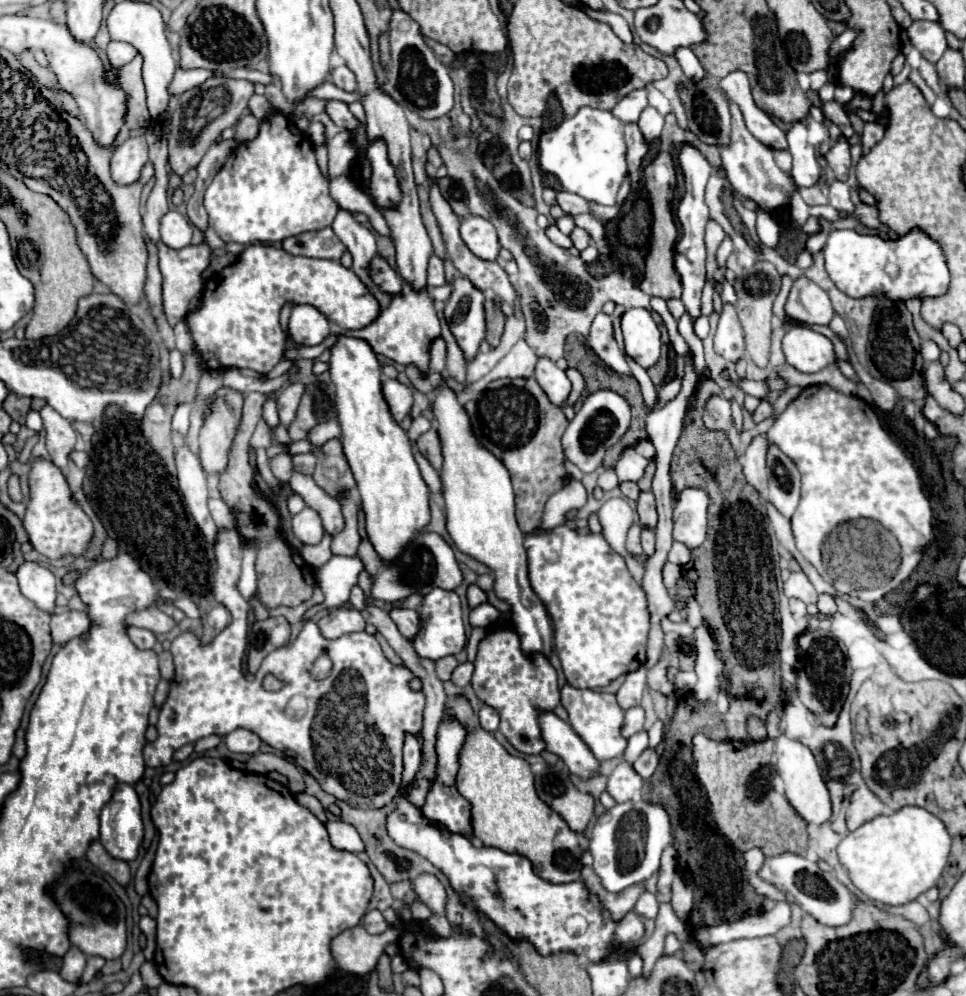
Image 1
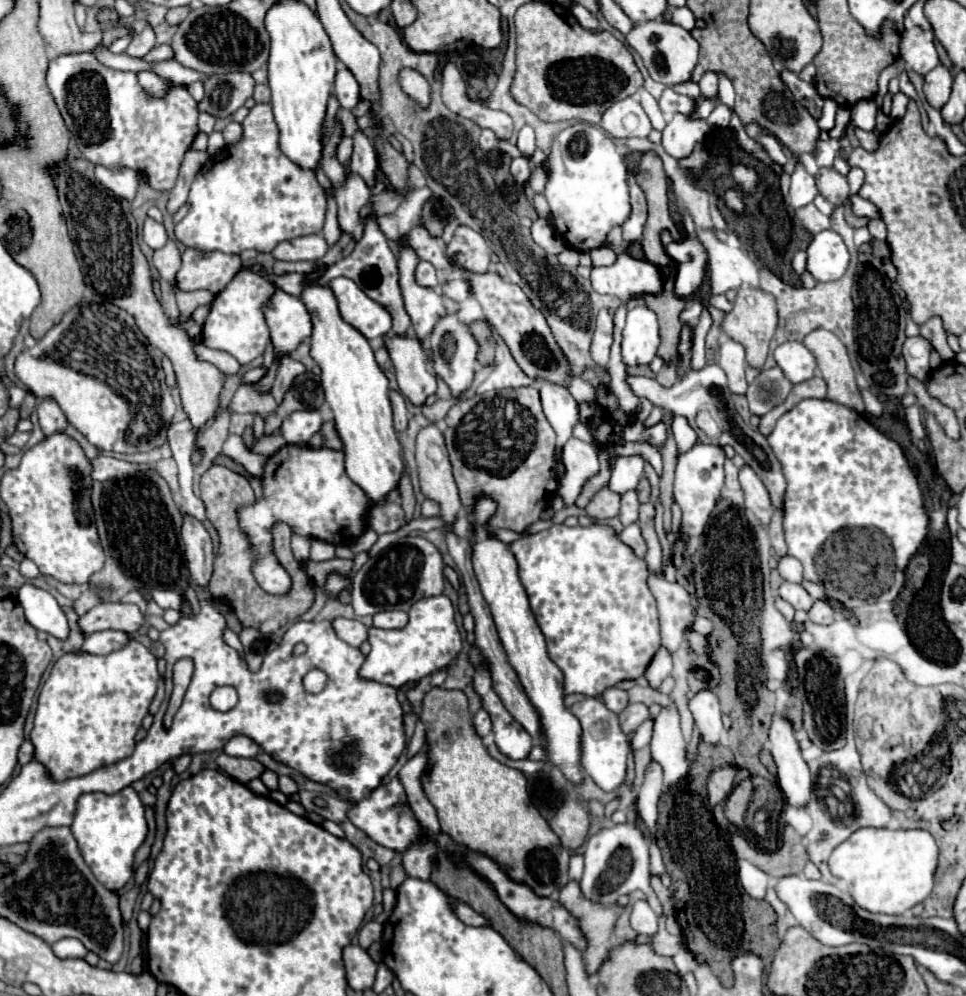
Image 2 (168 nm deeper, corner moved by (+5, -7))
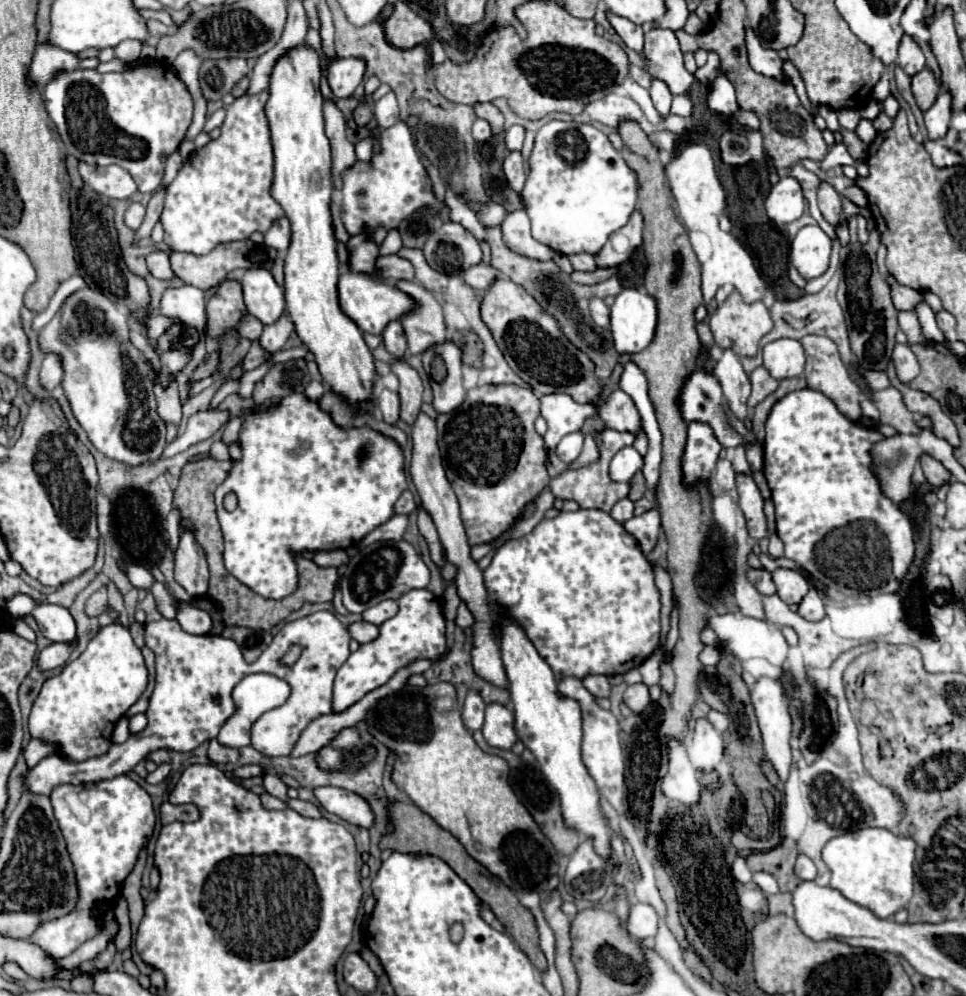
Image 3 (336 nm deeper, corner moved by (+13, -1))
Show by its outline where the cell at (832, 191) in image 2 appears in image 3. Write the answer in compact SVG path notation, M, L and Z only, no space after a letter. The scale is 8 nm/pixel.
M821 183L819 191L817 191L817 203L819 203L819 211L823 215L823 219L837 227L841 223L841 197L839 193L829 185L829 183Z

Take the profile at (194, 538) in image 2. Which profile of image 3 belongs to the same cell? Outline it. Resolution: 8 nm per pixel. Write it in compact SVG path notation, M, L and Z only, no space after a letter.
M191 531L181 533L179 549L175 551L175 581L191 595L207 593L207 563L205 555Z

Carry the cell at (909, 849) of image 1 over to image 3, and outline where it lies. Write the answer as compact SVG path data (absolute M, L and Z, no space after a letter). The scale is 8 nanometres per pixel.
M865 827L839 835L823 847L823 861L831 869L829 887L843 893L849 901L869 909L879 919L889 919L907 905L913 893L915 841L893 835L887 829Z

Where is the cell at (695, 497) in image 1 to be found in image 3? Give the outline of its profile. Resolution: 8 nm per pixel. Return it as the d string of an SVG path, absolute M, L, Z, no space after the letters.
M691 421L687 429L687 445L683 453L683 481L687 485L699 479L711 479L715 463L719 459L721 445L709 423Z

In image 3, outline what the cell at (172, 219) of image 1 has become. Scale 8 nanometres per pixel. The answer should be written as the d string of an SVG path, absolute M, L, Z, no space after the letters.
M131 203L125 211L125 225L135 231L135 229L139 229L143 217L145 217L145 207L141 203Z

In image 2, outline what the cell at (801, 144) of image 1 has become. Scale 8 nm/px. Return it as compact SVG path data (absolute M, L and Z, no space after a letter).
M797 157L797 165L795 165L795 171L791 175L791 191L789 191L791 207L799 209L799 207L811 203L817 193L819 191L815 185L815 177L805 169L805 163Z

